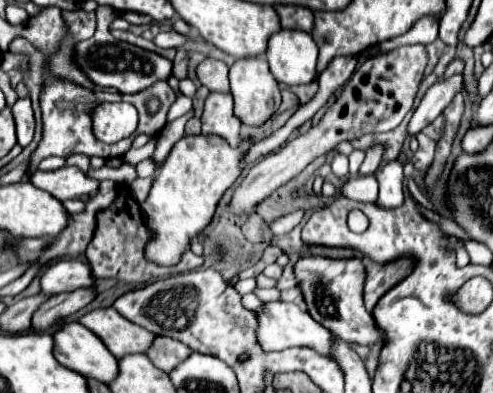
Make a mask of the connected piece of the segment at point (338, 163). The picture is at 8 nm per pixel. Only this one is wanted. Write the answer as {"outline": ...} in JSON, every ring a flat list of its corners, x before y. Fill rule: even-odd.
{"outline":[[337,154,335,156,332,160,331,168,337,177,343,178,349,172,348,157,345,157,343,154]]}

